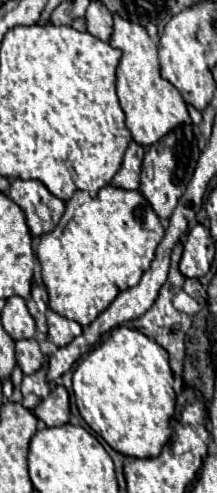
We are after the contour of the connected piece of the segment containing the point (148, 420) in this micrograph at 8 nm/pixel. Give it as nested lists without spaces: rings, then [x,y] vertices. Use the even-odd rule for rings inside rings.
[[[115,327],[101,345],[91,349],[77,365],[73,373],[75,403],[87,425],[99,433],[115,451],[131,457],[157,457],[163,445],[171,437],[171,417],[175,411],[175,391],[173,391],[173,371],[169,367],[167,351],[143,335],[137,329]]]

